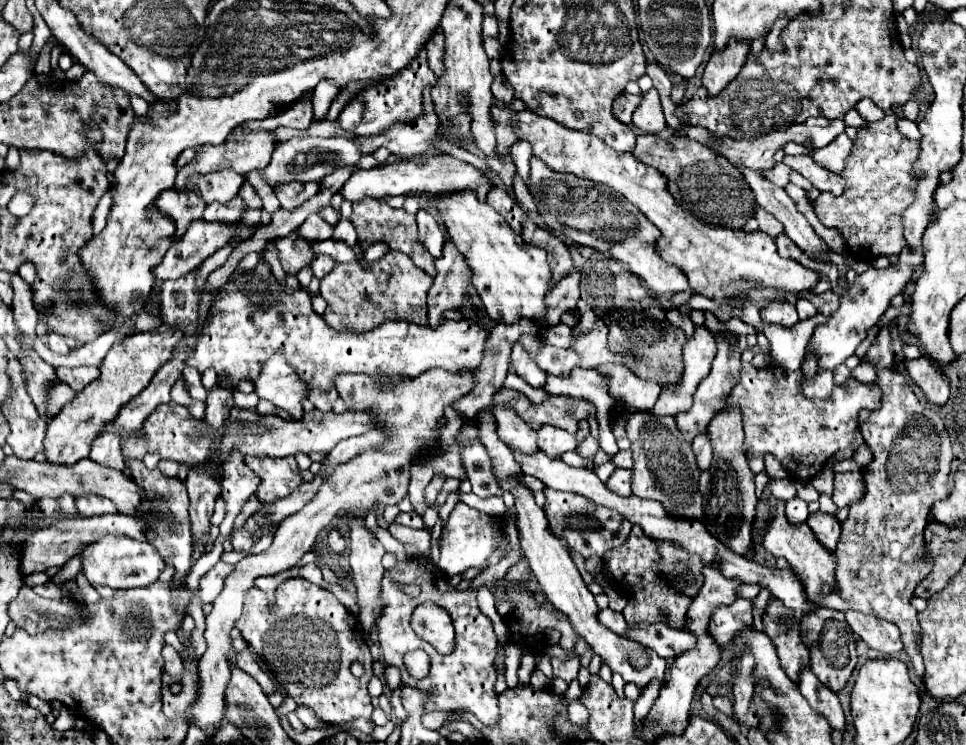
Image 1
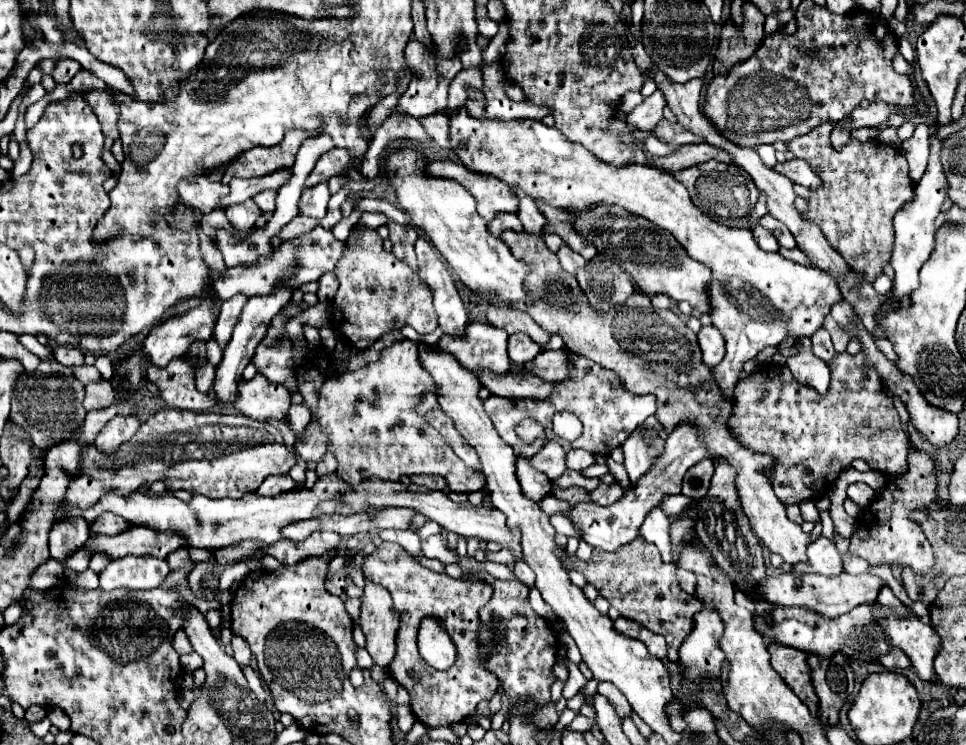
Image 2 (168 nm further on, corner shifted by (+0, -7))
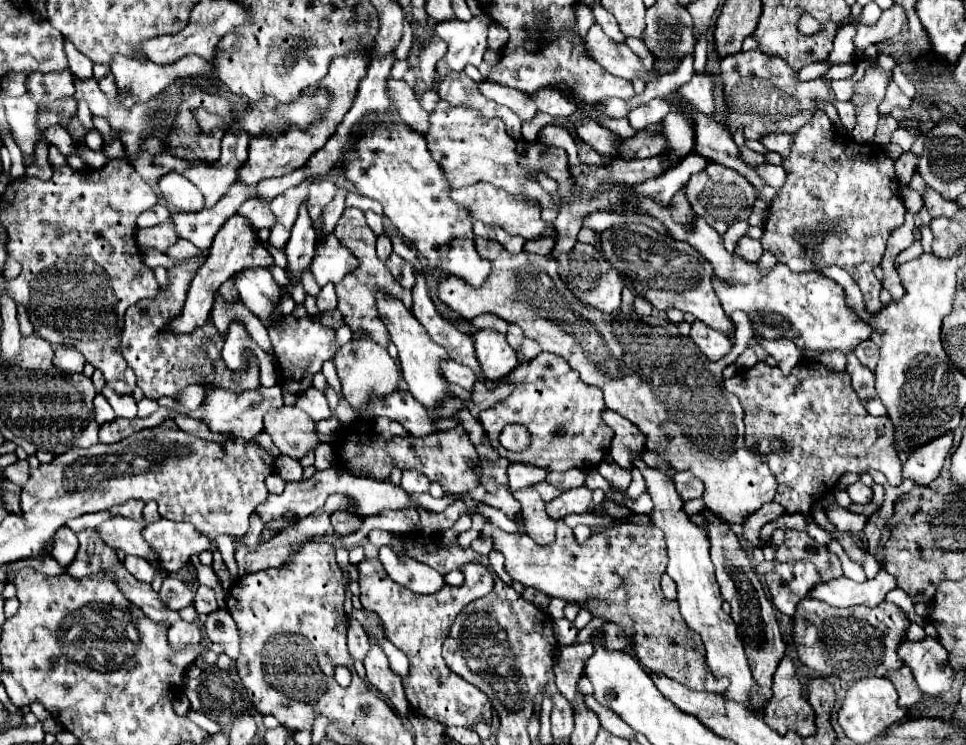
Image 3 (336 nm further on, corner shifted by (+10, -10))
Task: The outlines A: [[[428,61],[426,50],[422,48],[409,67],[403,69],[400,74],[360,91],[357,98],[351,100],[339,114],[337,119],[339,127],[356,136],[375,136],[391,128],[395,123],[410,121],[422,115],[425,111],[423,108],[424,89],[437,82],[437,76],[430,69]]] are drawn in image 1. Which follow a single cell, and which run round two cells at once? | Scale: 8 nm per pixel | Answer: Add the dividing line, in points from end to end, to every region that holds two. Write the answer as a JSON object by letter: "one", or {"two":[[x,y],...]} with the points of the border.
{"A":"one"}

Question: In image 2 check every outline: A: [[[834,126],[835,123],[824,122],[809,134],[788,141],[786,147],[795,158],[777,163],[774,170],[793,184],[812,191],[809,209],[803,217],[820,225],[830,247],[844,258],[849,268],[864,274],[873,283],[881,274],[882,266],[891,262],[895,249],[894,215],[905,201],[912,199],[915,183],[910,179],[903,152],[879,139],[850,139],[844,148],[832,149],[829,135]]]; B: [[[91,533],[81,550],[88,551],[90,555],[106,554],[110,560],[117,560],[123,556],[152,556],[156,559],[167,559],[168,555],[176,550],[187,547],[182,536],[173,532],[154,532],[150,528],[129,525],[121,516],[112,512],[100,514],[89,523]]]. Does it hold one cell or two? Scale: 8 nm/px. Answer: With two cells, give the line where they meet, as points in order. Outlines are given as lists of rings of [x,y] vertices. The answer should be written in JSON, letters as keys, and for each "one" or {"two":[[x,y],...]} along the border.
{"A":{"two":[[795,158],[802,158],[823,181],[821,186],[812,191]]},"B":{"two":[[129,525],[115,534],[91,533]]}}

